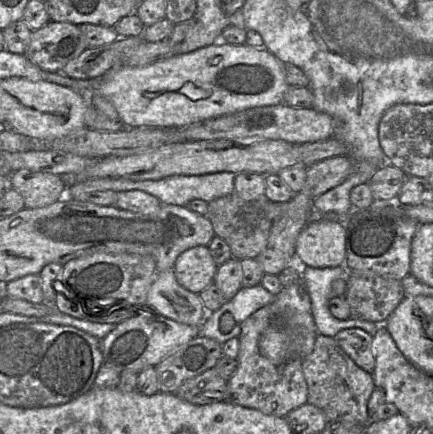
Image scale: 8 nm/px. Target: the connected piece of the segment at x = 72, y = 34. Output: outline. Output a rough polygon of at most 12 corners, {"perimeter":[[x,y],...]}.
{"perimeter":[[49,21],[24,55],[60,72],[87,46],[78,25]]}

